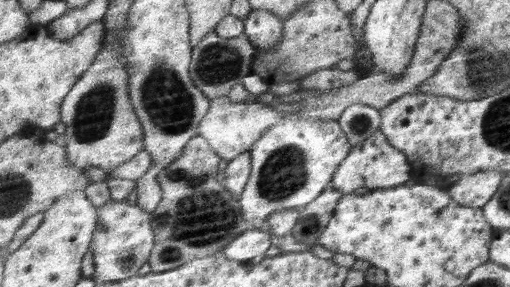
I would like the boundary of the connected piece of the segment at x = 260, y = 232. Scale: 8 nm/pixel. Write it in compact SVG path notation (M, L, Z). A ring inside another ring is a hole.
M264 228L250 229L229 242L221 253L229 260L251 262L253 258L264 255L271 247L270 232Z

